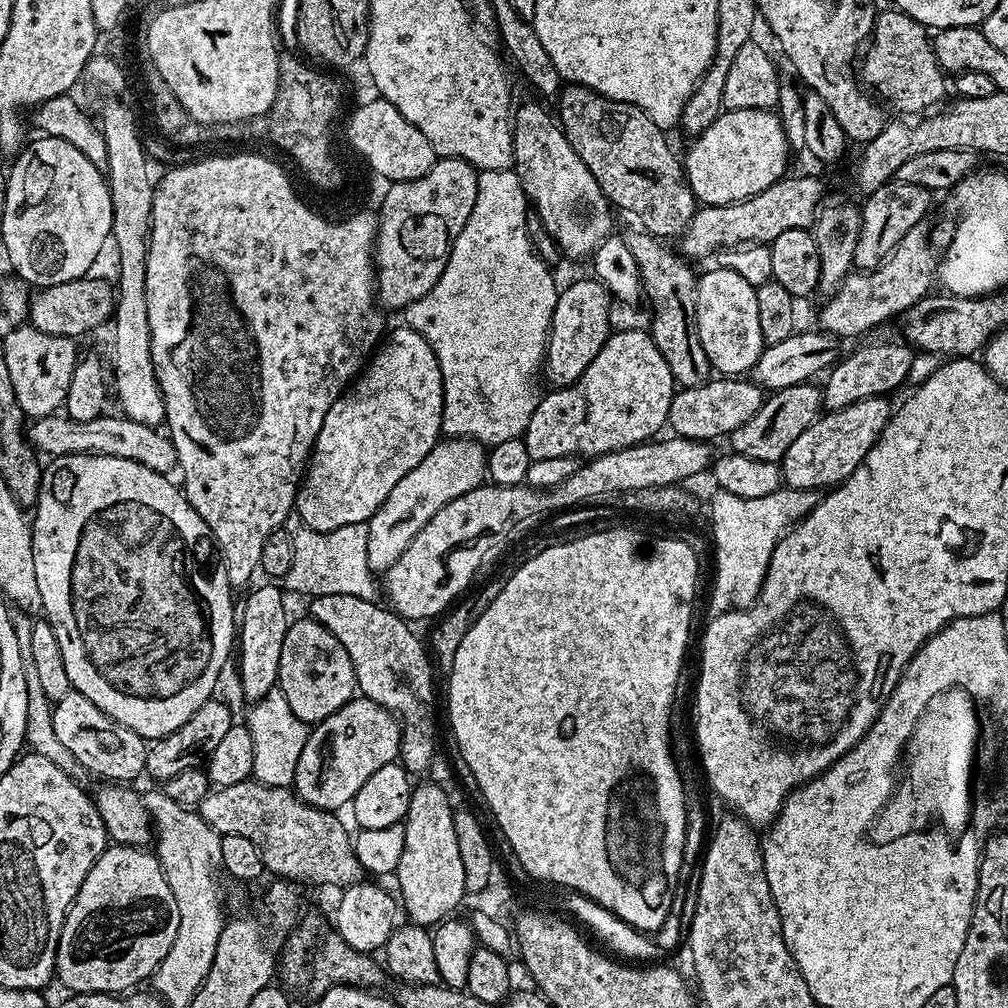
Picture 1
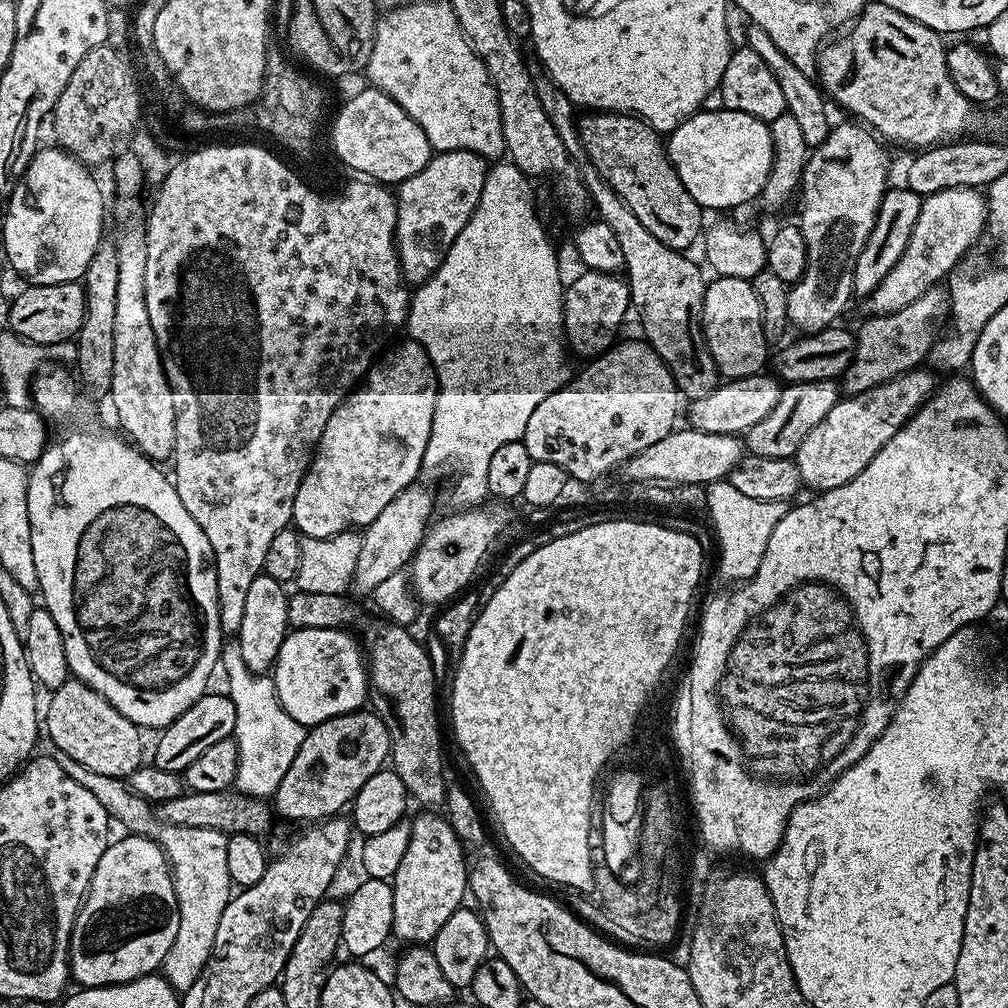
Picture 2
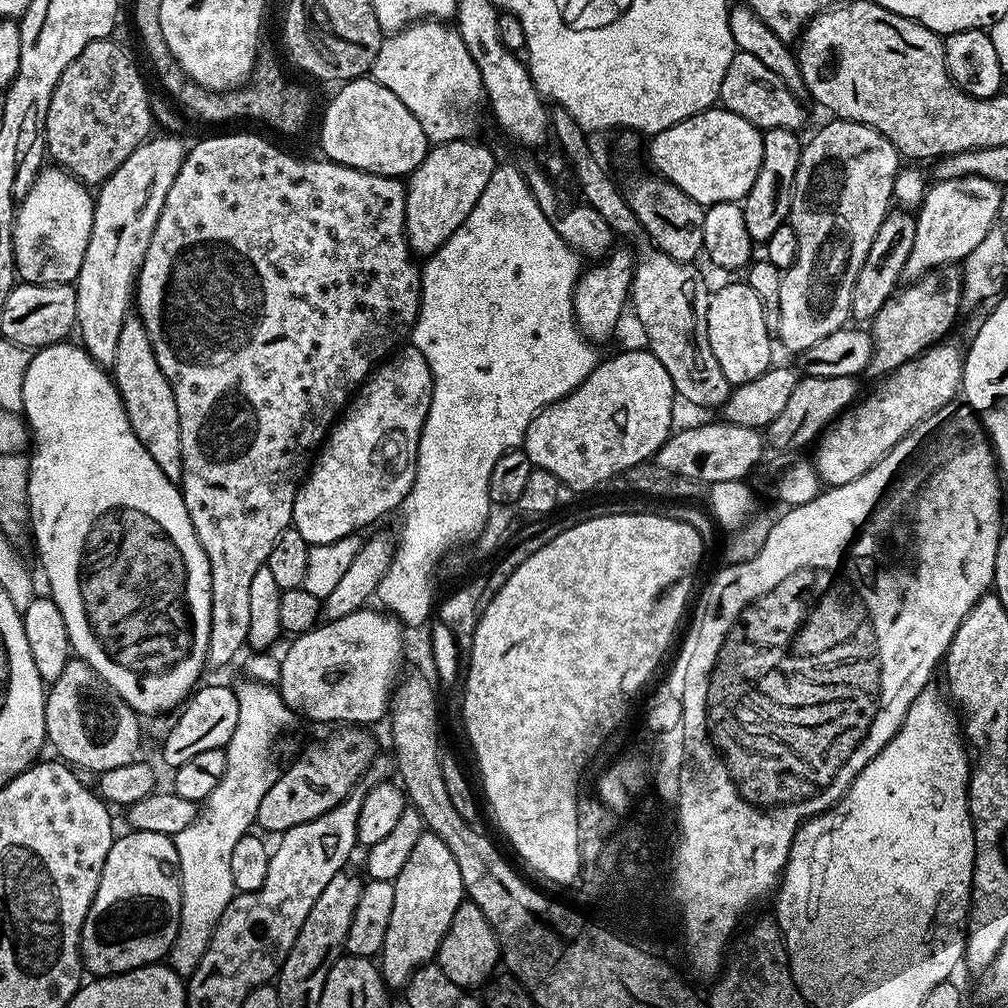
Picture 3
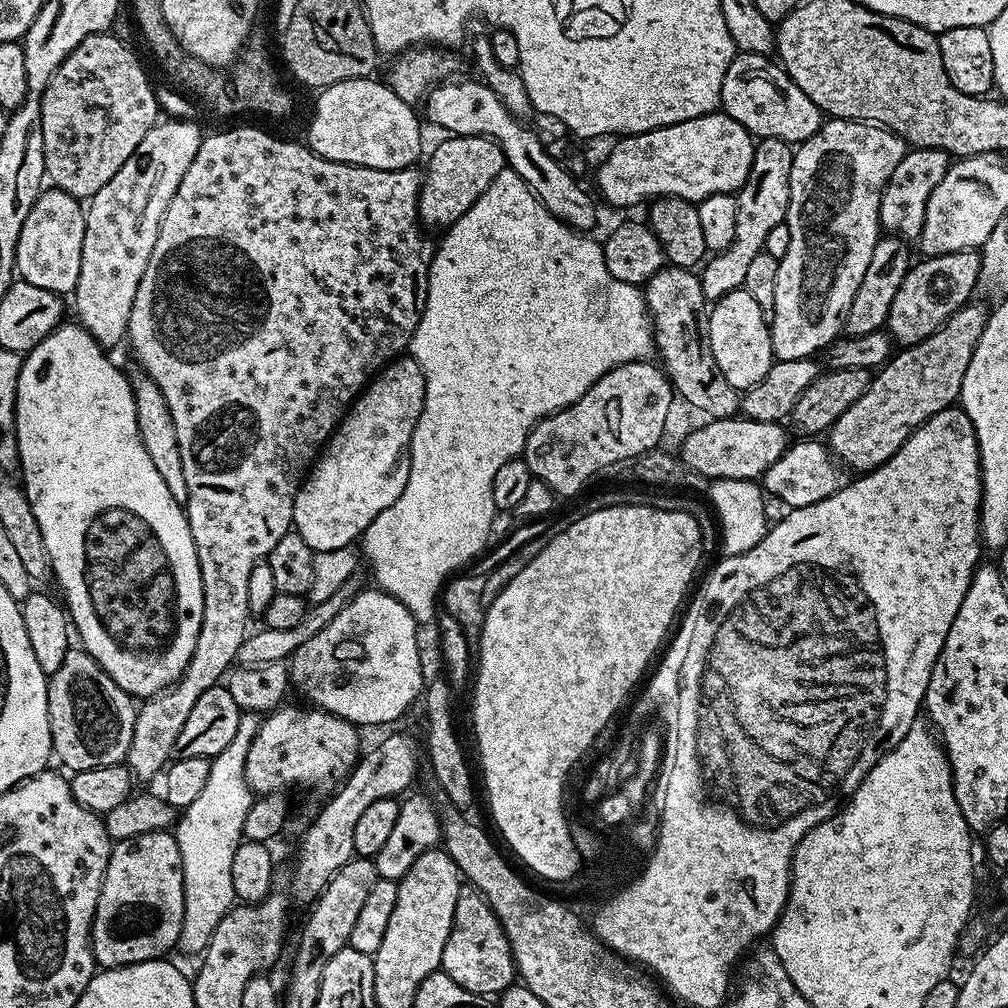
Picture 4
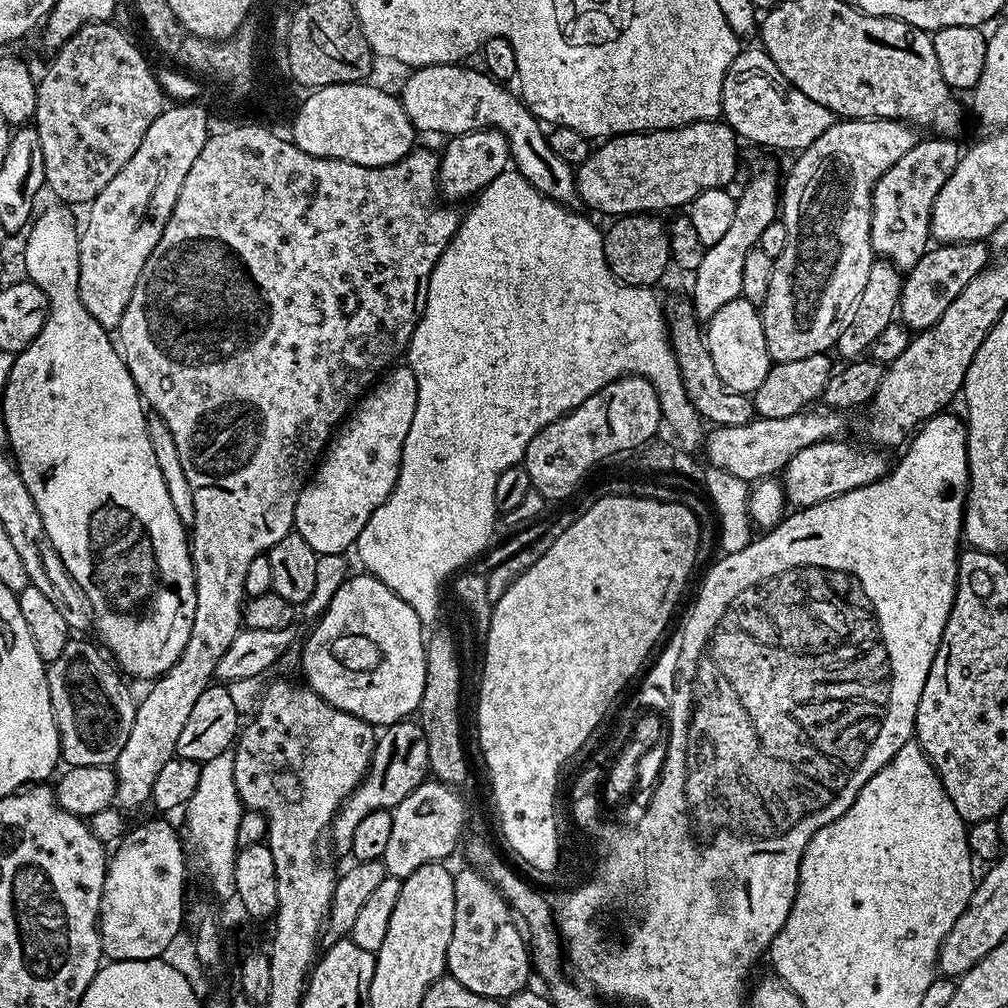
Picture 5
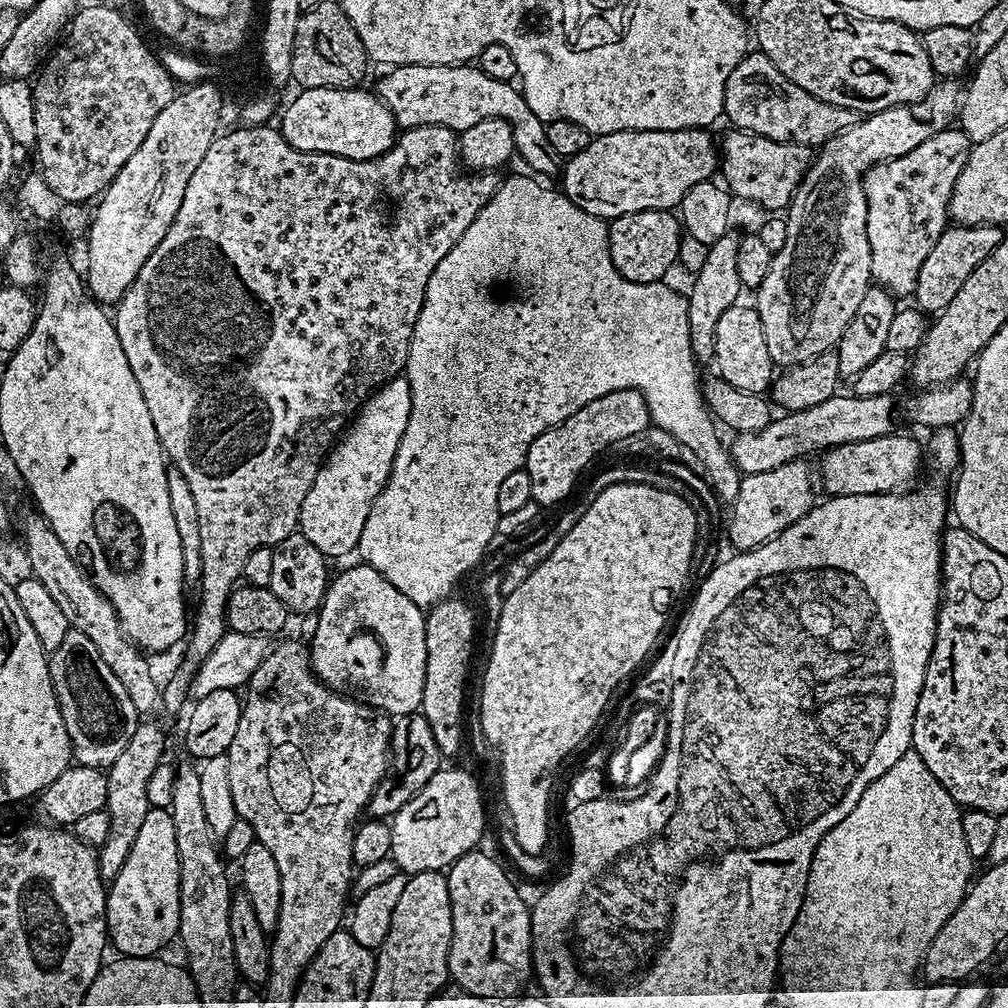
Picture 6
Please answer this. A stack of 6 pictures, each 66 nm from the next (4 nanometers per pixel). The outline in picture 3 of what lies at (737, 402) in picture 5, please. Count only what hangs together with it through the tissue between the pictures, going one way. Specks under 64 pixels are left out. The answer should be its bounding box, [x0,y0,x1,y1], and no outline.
[630,246,730,409]

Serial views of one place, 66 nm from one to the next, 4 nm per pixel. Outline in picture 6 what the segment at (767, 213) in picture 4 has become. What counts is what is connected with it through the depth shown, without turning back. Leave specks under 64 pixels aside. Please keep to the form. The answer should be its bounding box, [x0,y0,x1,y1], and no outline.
[687,231,742,365]

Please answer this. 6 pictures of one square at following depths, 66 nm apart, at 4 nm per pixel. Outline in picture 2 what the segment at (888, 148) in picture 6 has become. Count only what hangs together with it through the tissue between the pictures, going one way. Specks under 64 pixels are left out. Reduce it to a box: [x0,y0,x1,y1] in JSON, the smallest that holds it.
[788,122,890,334]

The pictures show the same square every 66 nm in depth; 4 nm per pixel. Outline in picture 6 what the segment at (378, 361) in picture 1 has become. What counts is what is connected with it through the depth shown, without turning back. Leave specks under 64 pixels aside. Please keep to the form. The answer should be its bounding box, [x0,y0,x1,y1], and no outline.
[298,375,411,558]

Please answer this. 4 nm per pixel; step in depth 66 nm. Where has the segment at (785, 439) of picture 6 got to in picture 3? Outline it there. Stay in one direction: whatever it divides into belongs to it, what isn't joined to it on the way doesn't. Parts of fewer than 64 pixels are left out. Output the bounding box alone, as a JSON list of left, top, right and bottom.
[654,422,766,486]

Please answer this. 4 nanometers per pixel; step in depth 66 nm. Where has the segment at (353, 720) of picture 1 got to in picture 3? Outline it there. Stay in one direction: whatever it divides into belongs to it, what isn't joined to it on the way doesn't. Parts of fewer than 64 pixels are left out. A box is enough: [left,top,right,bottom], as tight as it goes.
[255,726,378,834]

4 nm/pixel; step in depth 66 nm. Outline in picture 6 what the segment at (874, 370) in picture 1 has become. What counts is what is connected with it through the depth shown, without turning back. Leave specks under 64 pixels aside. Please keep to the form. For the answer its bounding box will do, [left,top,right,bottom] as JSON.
[914,224,1001,314]

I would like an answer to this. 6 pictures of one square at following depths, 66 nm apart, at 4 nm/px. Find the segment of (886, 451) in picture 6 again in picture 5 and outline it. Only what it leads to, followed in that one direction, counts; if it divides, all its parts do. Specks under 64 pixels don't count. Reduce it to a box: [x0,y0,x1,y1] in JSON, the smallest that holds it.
[782,438,890,509]

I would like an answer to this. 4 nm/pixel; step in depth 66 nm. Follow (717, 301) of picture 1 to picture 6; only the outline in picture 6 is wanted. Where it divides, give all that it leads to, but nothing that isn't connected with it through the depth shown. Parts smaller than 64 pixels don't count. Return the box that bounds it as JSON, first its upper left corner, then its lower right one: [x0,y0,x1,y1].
[714,302,774,394]

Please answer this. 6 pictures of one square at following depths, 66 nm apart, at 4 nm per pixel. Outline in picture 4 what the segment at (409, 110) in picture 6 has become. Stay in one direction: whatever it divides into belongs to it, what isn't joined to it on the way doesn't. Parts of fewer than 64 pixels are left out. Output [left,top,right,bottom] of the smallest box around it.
[422,78,596,233]

